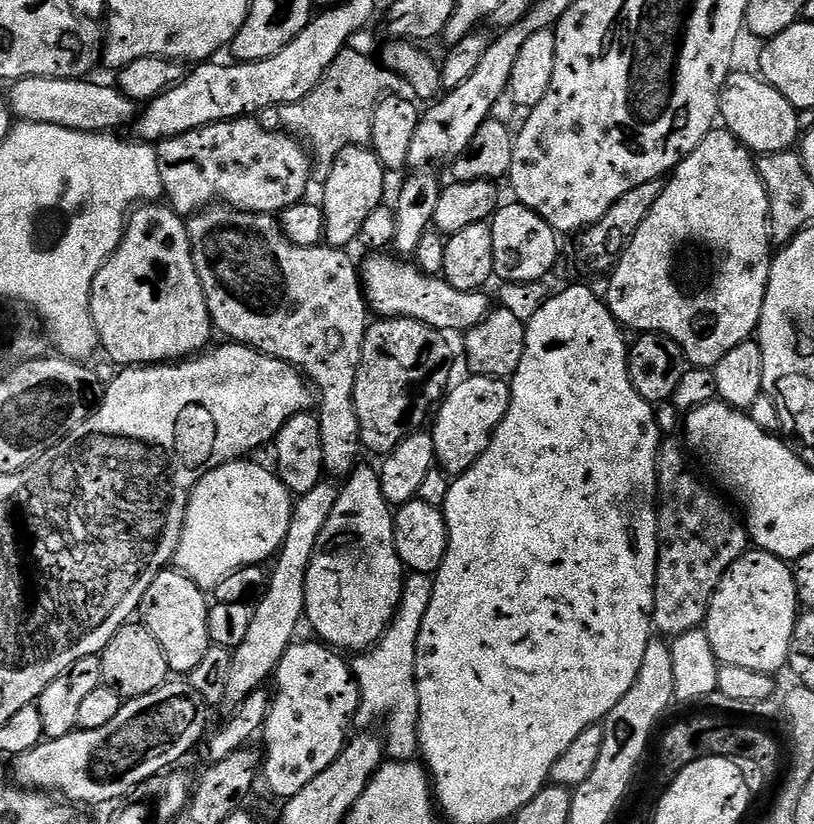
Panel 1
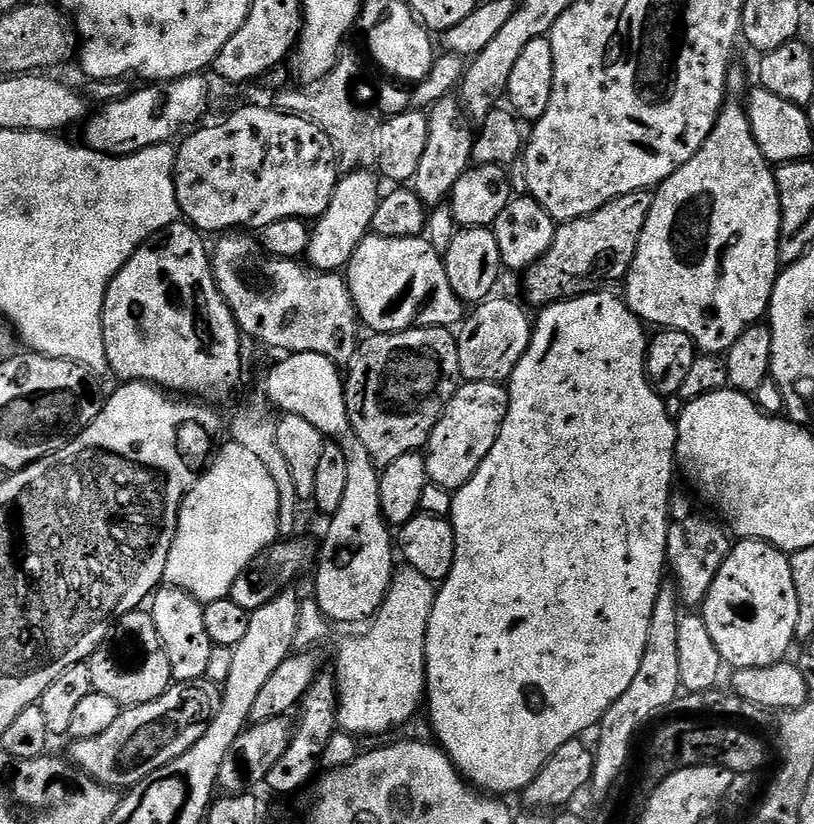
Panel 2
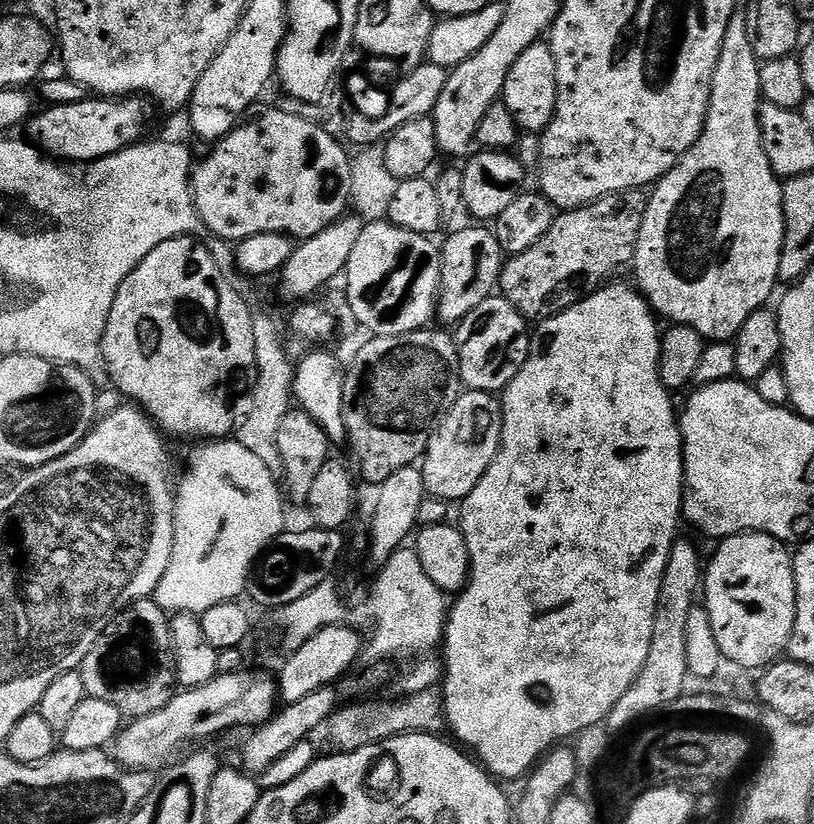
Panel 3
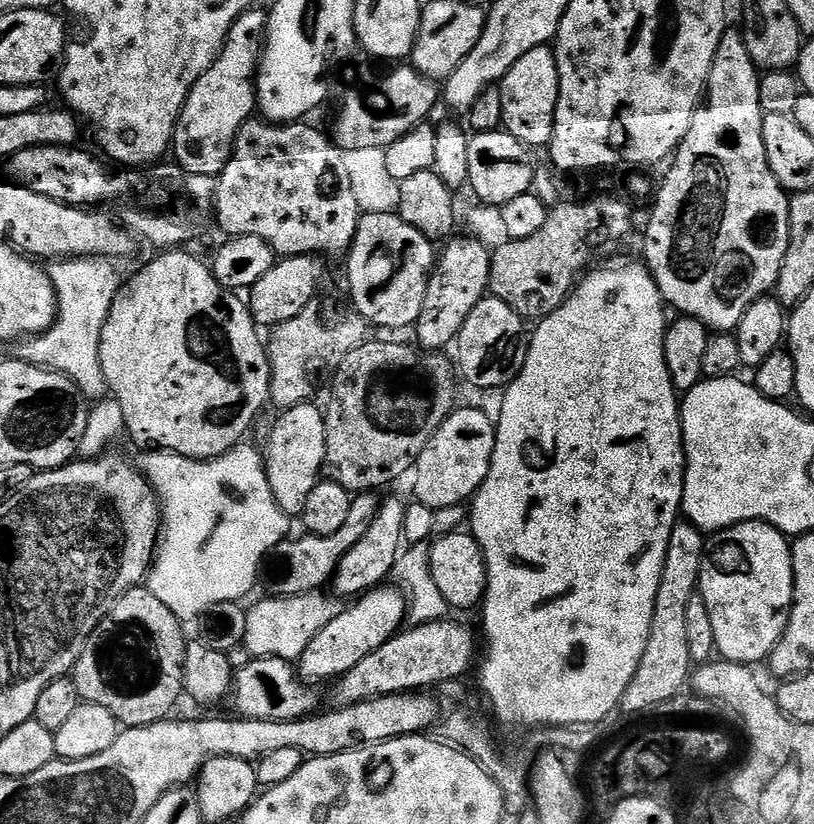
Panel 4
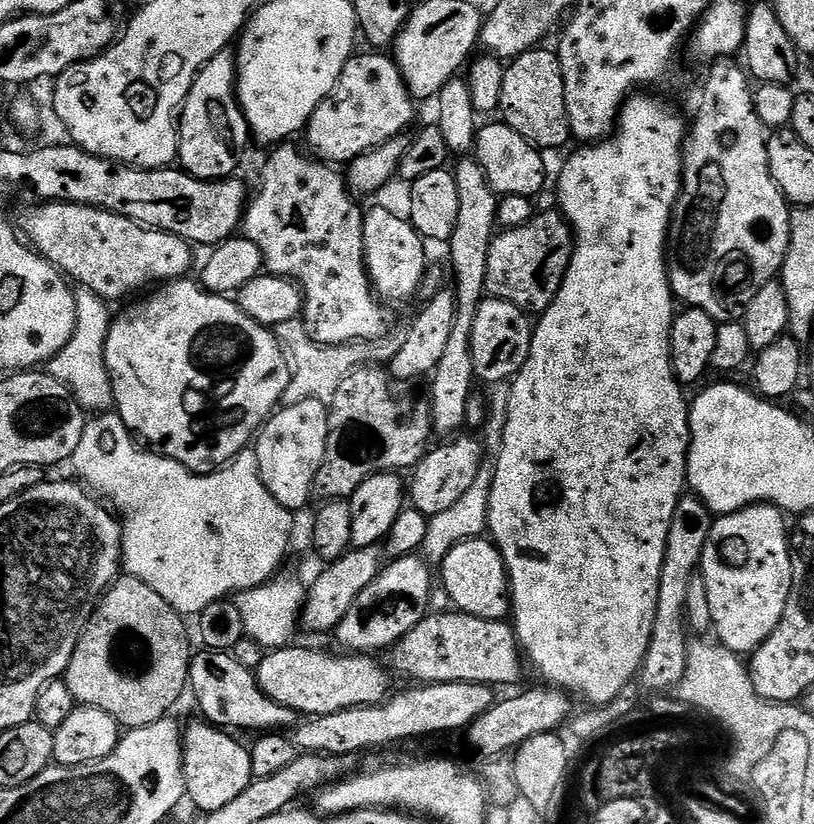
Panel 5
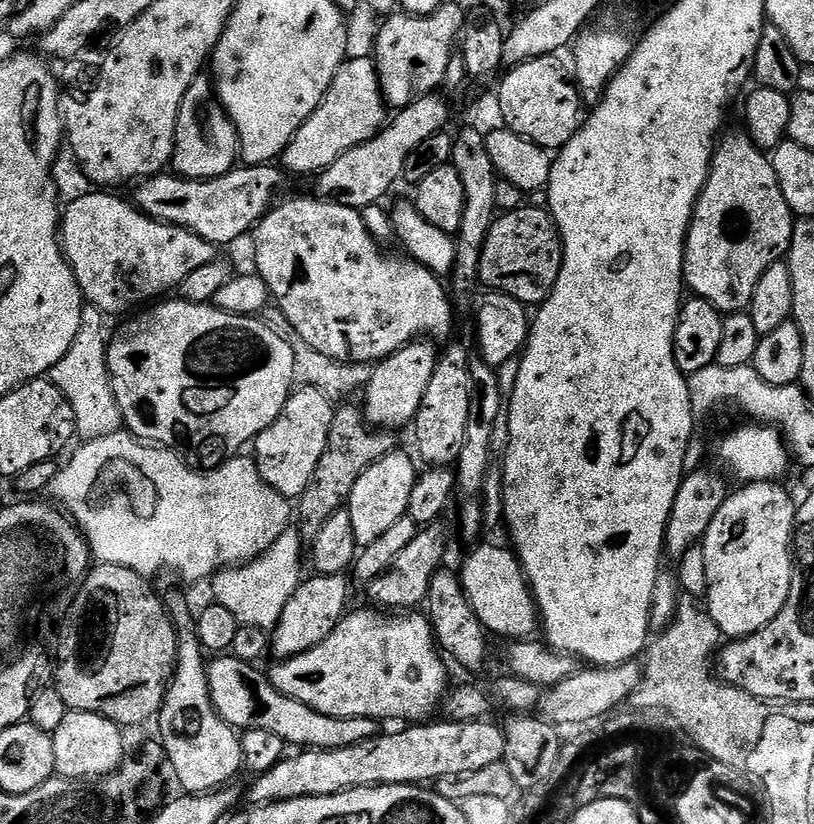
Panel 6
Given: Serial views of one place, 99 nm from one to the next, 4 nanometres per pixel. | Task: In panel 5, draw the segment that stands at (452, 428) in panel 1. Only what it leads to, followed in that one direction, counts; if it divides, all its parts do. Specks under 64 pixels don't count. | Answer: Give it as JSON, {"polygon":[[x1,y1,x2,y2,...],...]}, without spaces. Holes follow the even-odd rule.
{"polygon":[[457,435,455,438,445,439,440,445,429,447,424,453,424,457,416,463,416,467,411,469,412,488,410,484,410,504,424,516,432,517,448,510,462,494,474,482,478,475,478,470,485,459,486,452,481,441,472,436]]}

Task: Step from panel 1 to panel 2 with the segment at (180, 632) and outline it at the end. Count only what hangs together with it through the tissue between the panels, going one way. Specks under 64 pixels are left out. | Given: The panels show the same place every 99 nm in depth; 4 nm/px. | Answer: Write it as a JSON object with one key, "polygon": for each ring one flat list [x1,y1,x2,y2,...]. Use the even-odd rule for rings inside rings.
{"polygon":[[161,586,151,597,150,611,154,626,158,626,158,638,162,638,166,658,170,658,173,681,178,684,203,681,206,677,206,666,210,663,210,650,214,646,210,634,206,634,204,605,186,590]]}

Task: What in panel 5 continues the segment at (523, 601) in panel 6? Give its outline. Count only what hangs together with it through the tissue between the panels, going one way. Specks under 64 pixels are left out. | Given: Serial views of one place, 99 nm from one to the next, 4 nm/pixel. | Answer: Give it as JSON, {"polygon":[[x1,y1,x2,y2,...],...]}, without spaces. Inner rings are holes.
{"polygon":[[491,539,458,542,438,567,438,580,451,600,451,607,474,618,503,620,510,612,508,569]]}

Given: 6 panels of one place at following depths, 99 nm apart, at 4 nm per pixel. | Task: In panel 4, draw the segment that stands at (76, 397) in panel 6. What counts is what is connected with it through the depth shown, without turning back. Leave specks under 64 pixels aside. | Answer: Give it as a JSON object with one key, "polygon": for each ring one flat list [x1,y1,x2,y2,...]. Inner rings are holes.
{"polygon":[[106,256,57,259,47,269,56,291,56,320,46,331,21,339,18,344,19,359,70,377,89,402,109,395,106,374,102,374,100,365,100,339,110,306,122,287,122,275,112,264,115,263]]}

